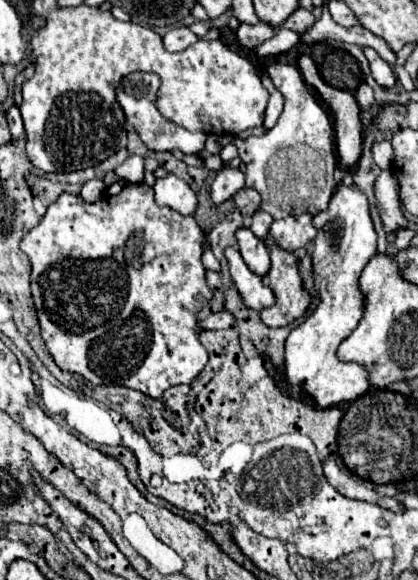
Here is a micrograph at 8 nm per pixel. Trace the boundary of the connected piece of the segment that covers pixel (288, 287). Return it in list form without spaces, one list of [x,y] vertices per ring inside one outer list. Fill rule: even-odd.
[[[270,236],[264,240],[264,244],[270,250],[272,258],[272,268],[264,276],[264,284],[276,292],[276,304],[264,308],[260,316],[270,328],[280,328],[300,318],[310,306],[312,298],[302,288],[298,258],[292,252],[280,248]]]

